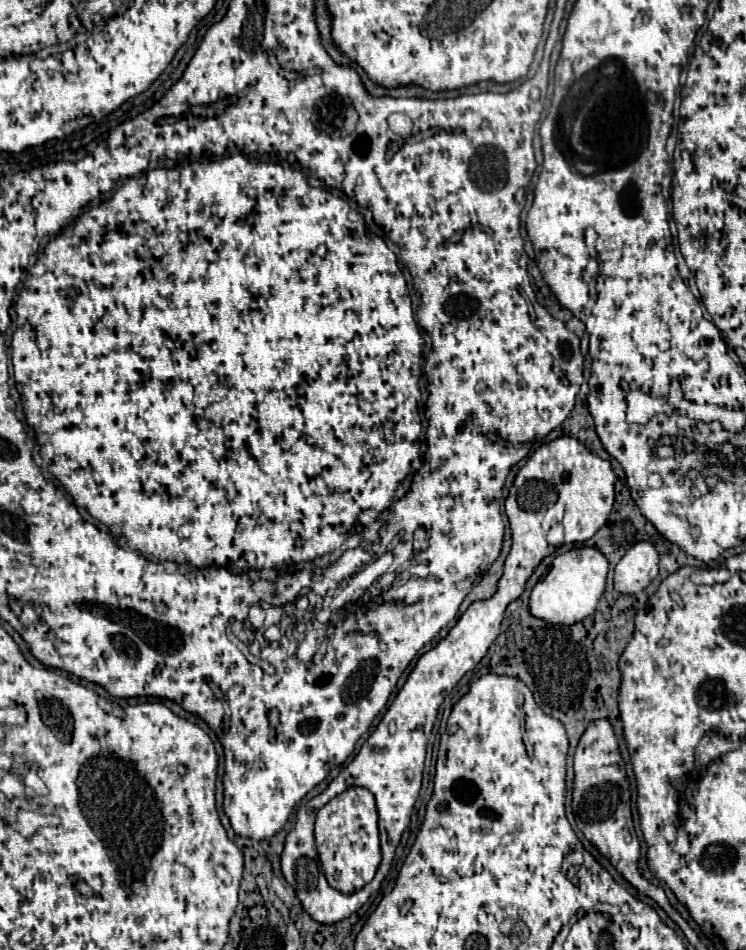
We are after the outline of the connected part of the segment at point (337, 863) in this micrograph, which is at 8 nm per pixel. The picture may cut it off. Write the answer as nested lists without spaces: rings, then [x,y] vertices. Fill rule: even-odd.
[[[347,788],[321,810],[315,820],[315,844],[321,860],[323,874],[331,888],[341,894],[353,894],[373,880],[381,862],[379,830],[377,830],[377,808],[375,798],[367,788]]]

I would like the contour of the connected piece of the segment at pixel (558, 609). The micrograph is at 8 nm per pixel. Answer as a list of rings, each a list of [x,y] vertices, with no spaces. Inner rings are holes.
[[[591,546],[573,548],[565,554],[555,556],[549,574],[541,578],[531,592],[531,600],[529,600],[531,614],[551,624],[571,626],[575,622],[581,622],[583,618],[595,612],[599,598],[603,596],[607,586],[607,572],[609,572],[607,558],[597,548]]]

